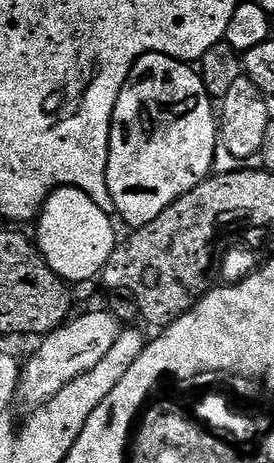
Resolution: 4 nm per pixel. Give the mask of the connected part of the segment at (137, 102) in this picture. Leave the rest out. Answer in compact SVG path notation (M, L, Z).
M158 52L140 56L115 102L109 135L109 157L104 174L107 190L111 198L115 198L117 216L125 219L133 230L150 224L167 210L167 206L174 204L214 171L213 155L216 152L219 152L219 120L215 115L215 101L203 86L200 71L184 60Z

